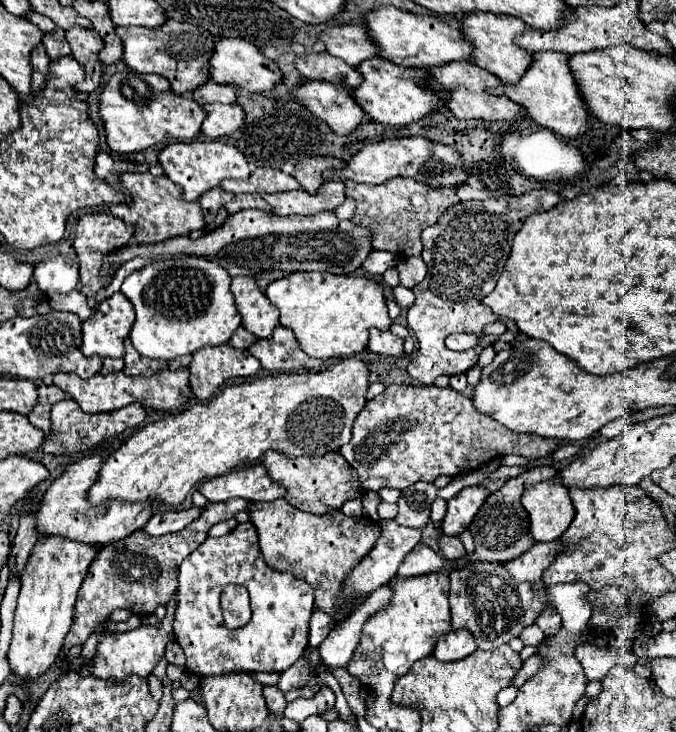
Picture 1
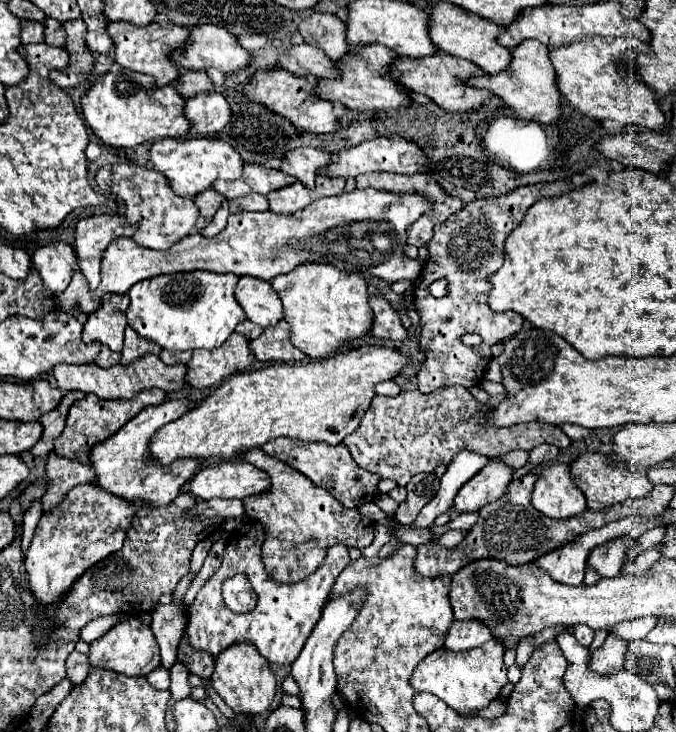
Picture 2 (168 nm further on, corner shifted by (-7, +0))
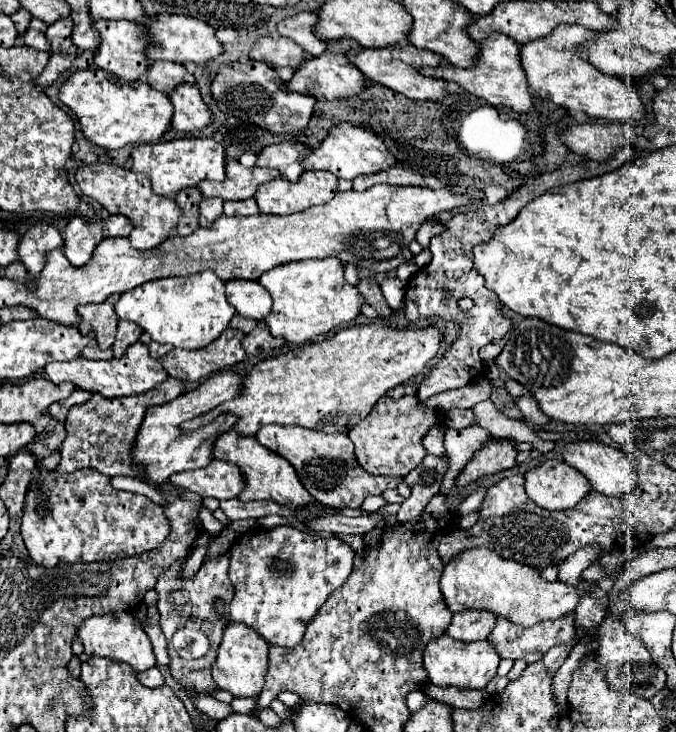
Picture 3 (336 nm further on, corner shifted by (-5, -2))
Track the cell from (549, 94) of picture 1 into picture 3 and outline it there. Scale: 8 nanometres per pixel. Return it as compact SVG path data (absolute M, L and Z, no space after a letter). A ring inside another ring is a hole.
M492 33L484 41L480 41L480 51L476 55L476 61L470 67L454 67L454 65L440 65L440 67L426 67L422 69L424 75L444 79L444 81L454 81L460 87L464 87L470 95L484 99L490 105L504 105L514 109L516 113L530 111L532 107L532 95L526 83L524 69L520 65L520 45L514 39L508 39L500 33Z

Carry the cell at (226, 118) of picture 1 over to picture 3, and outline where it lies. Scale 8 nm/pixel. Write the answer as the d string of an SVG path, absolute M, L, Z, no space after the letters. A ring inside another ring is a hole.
M182 83L168 95L174 115L170 127L176 131L200 131L212 123L212 113L204 105L200 91L194 83Z

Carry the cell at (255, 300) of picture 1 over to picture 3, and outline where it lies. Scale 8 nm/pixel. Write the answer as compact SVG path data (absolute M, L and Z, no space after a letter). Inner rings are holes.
M228 281L226 299L242 317L256 321L262 321L264 315L268 315L268 309L272 307L272 297L268 295L268 291L264 291L264 287L260 287L258 281Z

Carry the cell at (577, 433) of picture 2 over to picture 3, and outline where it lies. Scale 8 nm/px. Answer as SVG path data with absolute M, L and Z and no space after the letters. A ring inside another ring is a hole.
M517 397L515 402L527 421L540 427L544 427L549 422L548 417L539 409L532 397Z

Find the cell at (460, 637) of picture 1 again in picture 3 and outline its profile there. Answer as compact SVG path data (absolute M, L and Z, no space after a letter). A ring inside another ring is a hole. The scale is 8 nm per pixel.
M460 611L452 617L452 623L446 629L446 633L462 641L486 639L494 623L496 623L496 613L492 611Z

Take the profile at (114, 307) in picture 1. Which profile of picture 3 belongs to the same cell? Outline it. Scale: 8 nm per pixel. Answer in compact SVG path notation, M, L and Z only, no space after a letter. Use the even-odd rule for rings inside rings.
M110 295L106 301L96 303L96 305L80 305L76 307L78 315L82 317L78 327L80 333L96 333L96 341L100 349L110 349L114 343L114 335L116 335L116 323L118 317L114 313L114 303L116 303L118 295Z

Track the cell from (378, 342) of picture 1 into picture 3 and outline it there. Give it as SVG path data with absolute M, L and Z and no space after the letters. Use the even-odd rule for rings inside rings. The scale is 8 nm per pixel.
M360 277L358 285L356 285L364 297L364 305L362 305L362 315L366 319L380 319L380 317L390 317L392 309L386 303L380 285L374 279L368 277Z

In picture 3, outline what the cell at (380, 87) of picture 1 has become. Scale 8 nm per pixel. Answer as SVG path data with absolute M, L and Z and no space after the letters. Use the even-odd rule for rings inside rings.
M338 39L332 45L328 45L328 49L320 55L320 57L308 57L304 63L300 63L300 67L294 69L292 79L288 81L288 89L296 91L296 93L304 93L304 95L312 95L314 99L340 99L340 97L350 97L356 95L364 89L364 75L360 75L360 71L352 65L352 61L348 59L348 55L352 51L360 51L362 47L354 41L354 39Z

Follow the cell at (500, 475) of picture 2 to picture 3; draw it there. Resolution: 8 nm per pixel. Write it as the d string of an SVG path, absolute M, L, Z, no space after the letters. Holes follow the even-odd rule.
M490 437L488 443L484 443L482 449L476 451L472 455L472 459L466 463L466 467L458 473L456 483L468 485L490 473L512 469L516 465L516 455L518 455L518 451L512 445L512 439Z

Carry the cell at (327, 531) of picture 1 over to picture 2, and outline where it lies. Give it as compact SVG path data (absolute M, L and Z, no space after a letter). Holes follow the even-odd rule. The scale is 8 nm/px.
M252 449L244 459L264 469L272 481L268 493L246 497L244 509L250 519L264 525L266 541L262 545L262 561L276 581L298 581L298 577L314 573L314 567L322 565L332 545L364 549L372 543L374 523L368 517L362 517L358 509L340 505L326 489L314 485L308 477L288 465L282 465L282 461L274 461L274 457L268 457L262 449Z

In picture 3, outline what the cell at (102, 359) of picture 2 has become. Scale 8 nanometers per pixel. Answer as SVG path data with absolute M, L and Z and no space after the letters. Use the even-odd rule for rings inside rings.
M92 341L92 343L88 343L88 345L84 347L82 357L88 357L88 359L112 359L112 349L102 351L102 349L98 347L98 343Z

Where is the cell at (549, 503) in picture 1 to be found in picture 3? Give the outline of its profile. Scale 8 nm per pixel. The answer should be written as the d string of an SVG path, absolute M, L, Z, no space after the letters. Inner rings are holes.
M544 461L524 475L526 493L536 505L548 511L566 511L576 507L592 489L590 481L564 461Z

